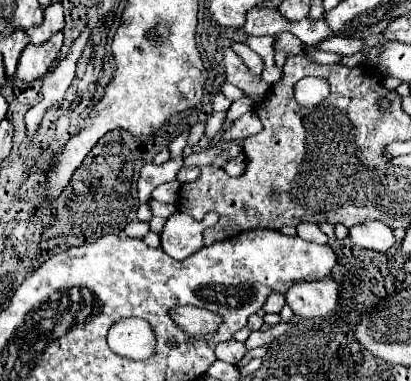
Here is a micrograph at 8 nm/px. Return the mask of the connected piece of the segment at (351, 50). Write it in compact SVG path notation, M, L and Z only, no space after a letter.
M333 36L321 44L317 44L319 50L327 50L327 52L337 52L341 56L353 56L363 52L363 44L365 40L361 38L351 38L351 36Z

